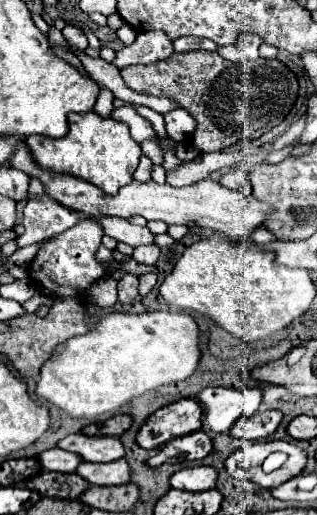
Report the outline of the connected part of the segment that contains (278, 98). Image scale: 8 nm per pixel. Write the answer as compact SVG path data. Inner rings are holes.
M188 51L174 53L170 59L156 61L150 65L128 65L120 69L124 83L138 93L168 97L178 101L196 121L198 127L194 131L194 147L200 147L204 153L222 151L234 145L240 139L258 139L266 131L274 129L292 109L298 95L298 79L296 75L278 59L260 59L256 67L248 63L232 63L222 59L218 53L210 51Z

